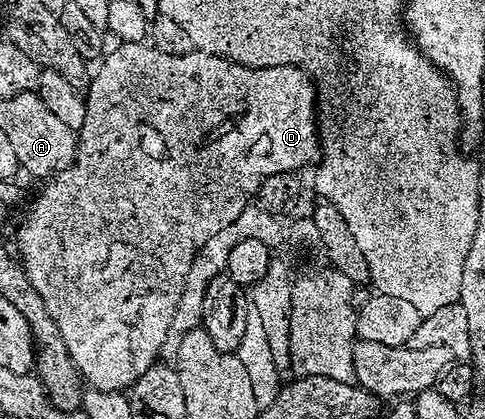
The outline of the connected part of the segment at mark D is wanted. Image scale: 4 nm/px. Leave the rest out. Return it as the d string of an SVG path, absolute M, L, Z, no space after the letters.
M140 41L139 43L121 43L104 54L100 58L101 66L95 69L92 74L87 92L84 94L85 106L87 107L87 119L83 119L83 127L77 133L77 154L75 159L63 171L53 174L44 182L45 185L41 189L41 194L33 201L33 209L29 209L25 213L25 222L17 229L17 249L20 260L23 262L23 268L29 277L29 282L33 285L33 290L43 299L45 309L49 312L49 317L59 327L59 335L63 335L63 343L67 343L71 359L75 363L75 367L80 371L82 378L92 388L102 389L105 392L125 391L129 386L135 383L135 379L139 379L139 375L143 375L143 371L147 371L147 367L151 367L157 360L163 347L164 340L167 339L167 329L171 326L172 315L179 304L180 295L183 293L184 281L187 279L188 271L191 270L192 260L195 259L196 253L201 247L207 243L207 239L214 238L219 231L228 227L242 215L244 209L248 205L254 204L259 187L263 183L263 179L267 179L271 175L279 175L280 173L291 173L301 171L304 165L312 166L314 162L321 156L321 143L319 140L319 126L317 124L317 87L313 84L310 74L306 73L298 65L280 65L279 67L263 67L262 69L252 69L246 65L240 65L234 61L229 61L226 57L220 57L214 53L203 53L194 51L192 53L184 53L183 55L169 55L167 51L159 51L153 48L152 44Z

